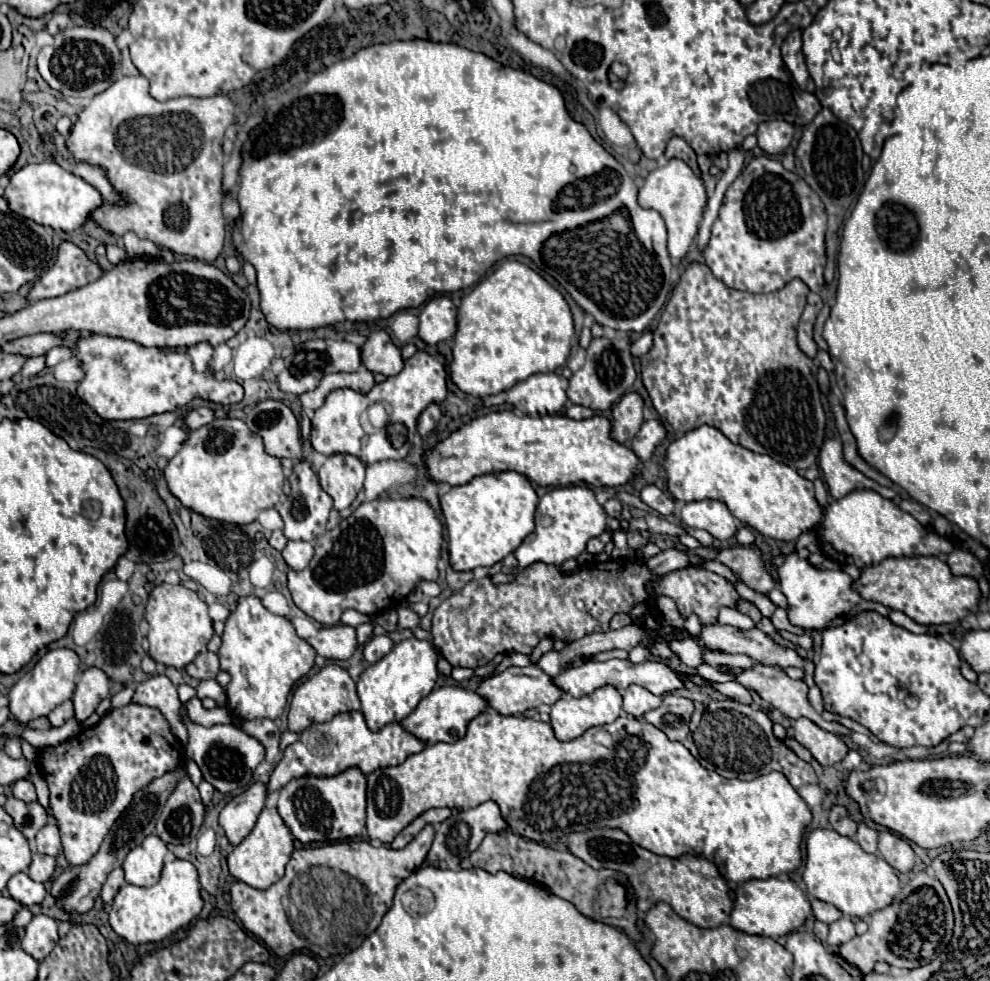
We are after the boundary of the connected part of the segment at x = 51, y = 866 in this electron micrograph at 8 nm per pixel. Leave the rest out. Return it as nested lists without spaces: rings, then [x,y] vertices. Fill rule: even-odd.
[[[35,852],[33,854],[33,862],[31,862],[29,870],[27,870],[27,876],[31,880],[35,880],[35,882],[45,882],[45,880],[51,878],[53,870],[55,870],[55,858]]]

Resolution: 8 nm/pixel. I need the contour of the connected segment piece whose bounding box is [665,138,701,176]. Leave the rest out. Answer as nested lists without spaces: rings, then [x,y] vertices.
[[[671,138],[669,144],[667,144],[667,150],[665,150],[665,156],[667,156],[667,160],[671,160],[671,158],[681,158],[683,162],[689,164],[689,168],[691,168],[697,176],[701,176],[699,166],[697,166],[697,156],[695,156],[693,148],[691,148],[683,138]]]

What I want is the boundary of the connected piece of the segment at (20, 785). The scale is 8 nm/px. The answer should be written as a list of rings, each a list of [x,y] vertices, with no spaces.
[[[27,778],[17,780],[17,782],[13,784],[13,796],[19,798],[19,800],[23,800],[23,802],[33,802],[33,800],[37,800],[37,794],[35,794],[35,786],[33,786],[33,782],[27,780]]]

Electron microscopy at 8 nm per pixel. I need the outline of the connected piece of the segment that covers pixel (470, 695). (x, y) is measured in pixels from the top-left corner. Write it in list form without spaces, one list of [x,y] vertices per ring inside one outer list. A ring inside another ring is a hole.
[[[445,686],[445,688],[433,690],[429,696],[425,696],[419,702],[419,706],[415,708],[415,712],[411,712],[405,720],[401,720],[401,724],[405,726],[405,730],[415,734],[425,744],[455,742],[465,736],[467,724],[475,716],[479,716],[485,708],[487,708],[487,702],[475,690],[467,690],[467,688],[459,688],[459,686]]]

